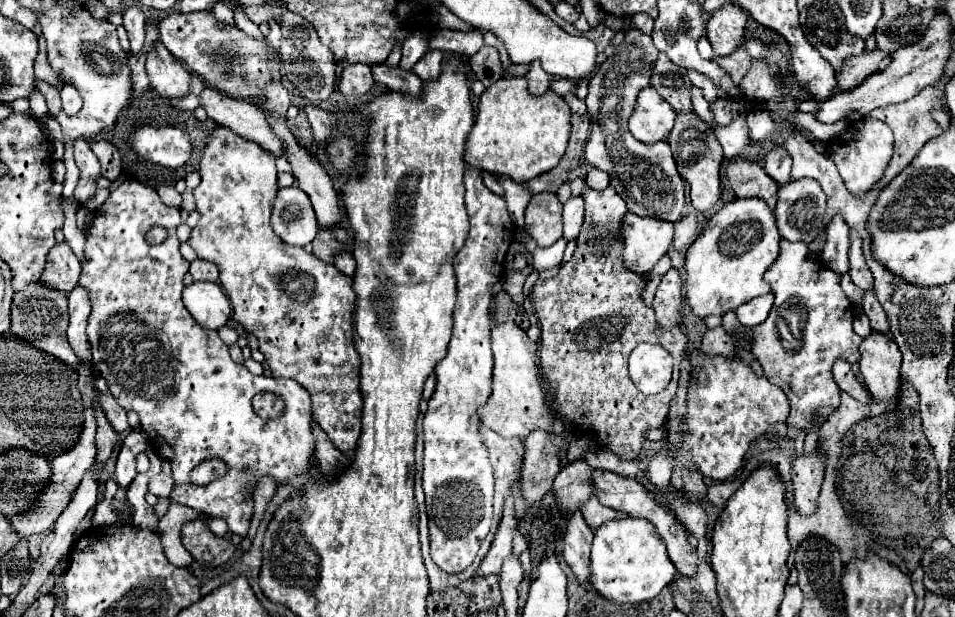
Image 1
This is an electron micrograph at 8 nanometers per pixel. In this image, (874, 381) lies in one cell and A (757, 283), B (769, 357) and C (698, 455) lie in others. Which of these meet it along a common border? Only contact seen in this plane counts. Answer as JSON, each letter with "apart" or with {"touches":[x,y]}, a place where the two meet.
{"A":"apart","B":{"touches":[858,351]},"C":"apart"}

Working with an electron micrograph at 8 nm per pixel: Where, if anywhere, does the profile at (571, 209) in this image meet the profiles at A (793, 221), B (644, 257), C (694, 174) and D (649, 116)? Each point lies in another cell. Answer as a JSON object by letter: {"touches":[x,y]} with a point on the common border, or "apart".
{"A":"apart","B":"apart","C":"apart","D":"apart"}

